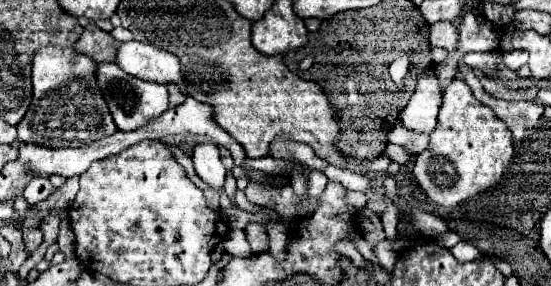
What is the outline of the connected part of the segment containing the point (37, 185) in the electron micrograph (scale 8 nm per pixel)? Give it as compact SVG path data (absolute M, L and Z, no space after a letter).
M34 178L24 190L24 198L28 204L38 204L44 198L48 198L52 192L54 192L54 188L50 186L50 182L46 178Z

